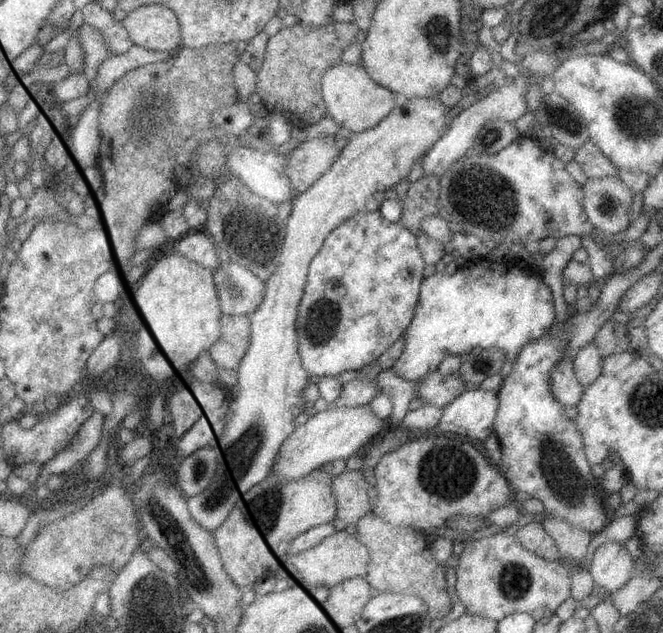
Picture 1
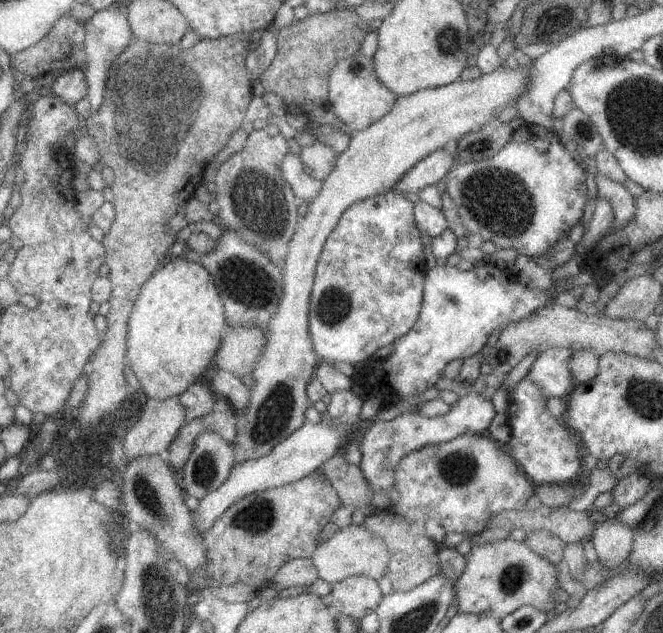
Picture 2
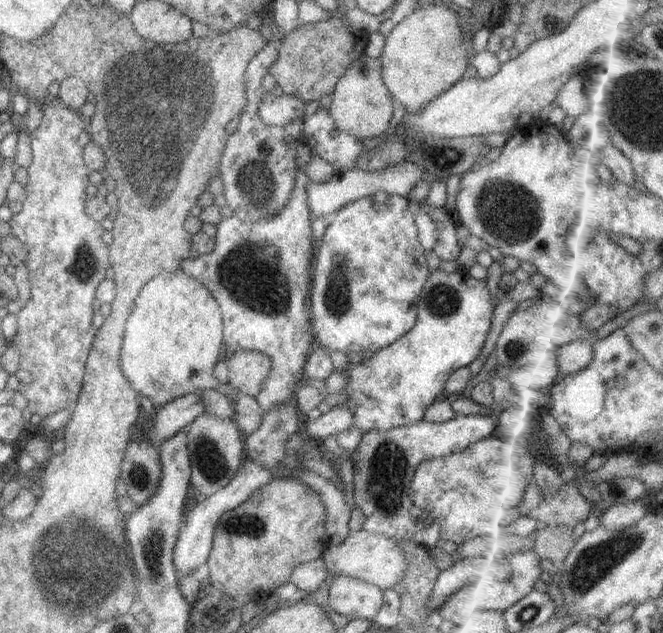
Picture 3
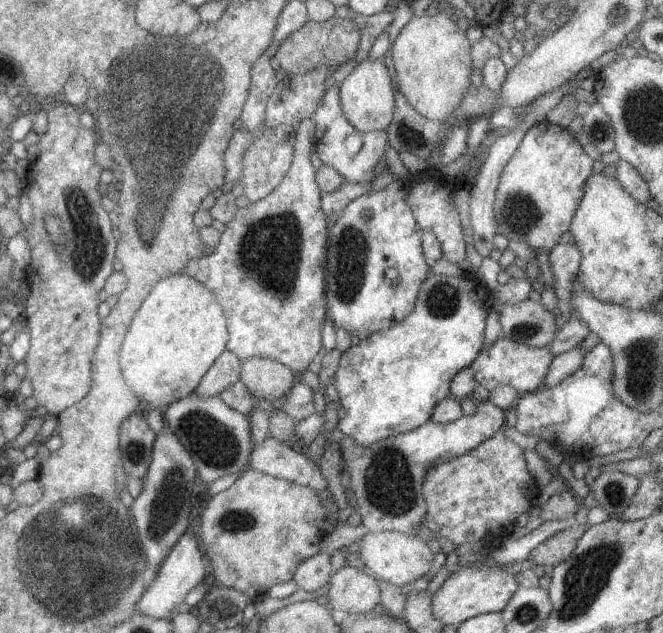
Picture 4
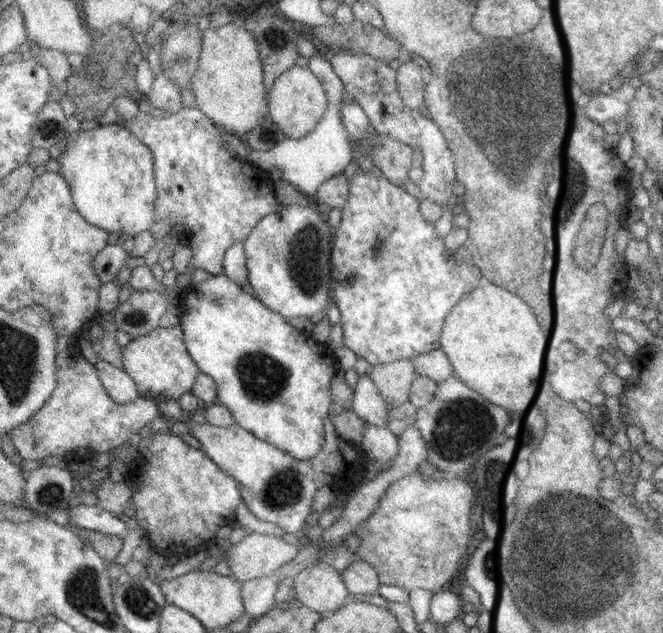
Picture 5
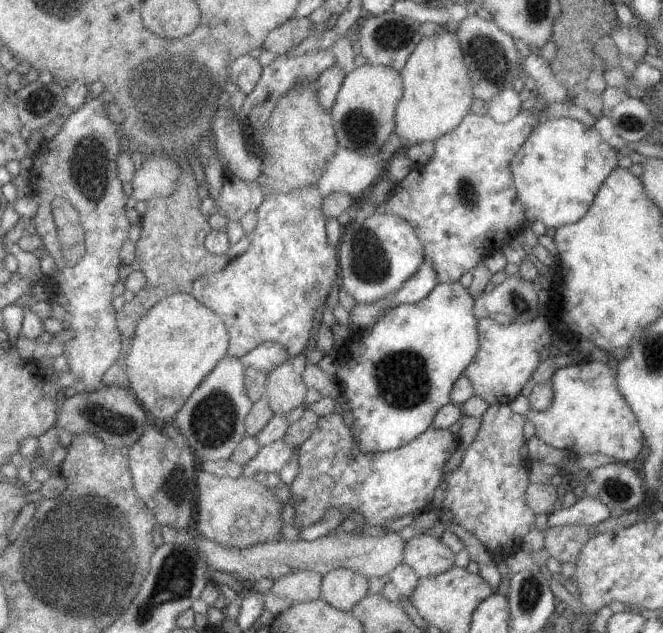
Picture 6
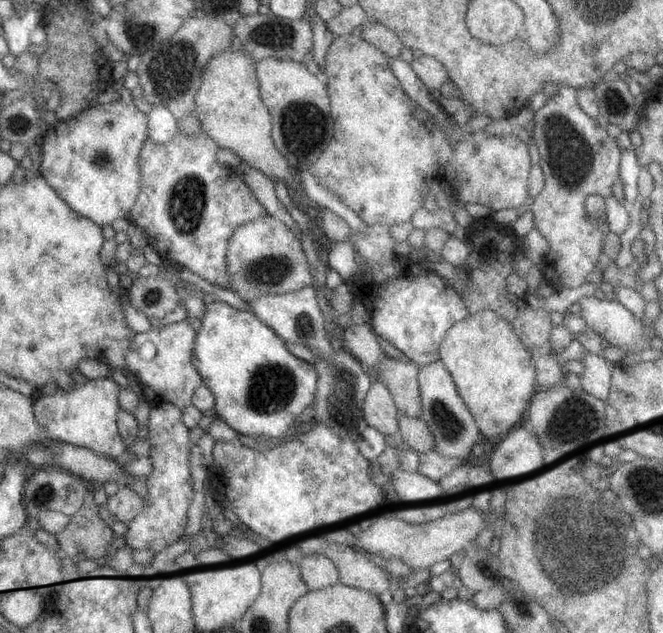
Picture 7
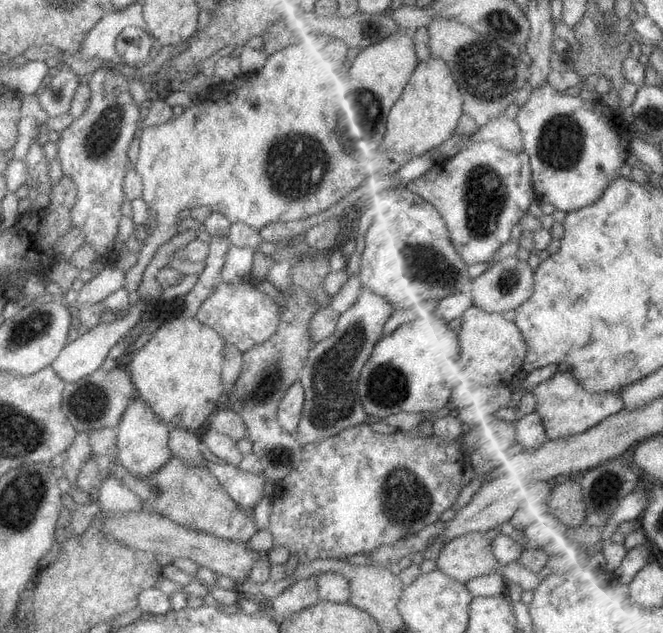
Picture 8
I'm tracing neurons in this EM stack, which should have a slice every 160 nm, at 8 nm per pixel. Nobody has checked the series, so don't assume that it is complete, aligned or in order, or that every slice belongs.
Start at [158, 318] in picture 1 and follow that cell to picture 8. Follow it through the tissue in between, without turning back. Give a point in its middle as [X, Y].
[177, 373]

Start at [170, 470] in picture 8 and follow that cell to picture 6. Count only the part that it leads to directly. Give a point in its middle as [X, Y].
[235, 512]

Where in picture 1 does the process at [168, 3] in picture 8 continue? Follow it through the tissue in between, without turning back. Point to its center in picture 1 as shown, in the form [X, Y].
[151, 27]

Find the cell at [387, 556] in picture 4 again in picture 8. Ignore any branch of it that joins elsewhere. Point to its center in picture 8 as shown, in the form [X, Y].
[469, 556]

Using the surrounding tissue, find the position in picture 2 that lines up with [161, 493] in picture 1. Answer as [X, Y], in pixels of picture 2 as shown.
[156, 496]

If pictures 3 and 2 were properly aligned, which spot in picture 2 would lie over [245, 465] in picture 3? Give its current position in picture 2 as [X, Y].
[246, 460]

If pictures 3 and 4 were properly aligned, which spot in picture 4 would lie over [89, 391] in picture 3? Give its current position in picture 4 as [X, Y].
[90, 386]

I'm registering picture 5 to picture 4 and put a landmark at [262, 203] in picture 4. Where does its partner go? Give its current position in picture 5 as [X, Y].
[406, 203]

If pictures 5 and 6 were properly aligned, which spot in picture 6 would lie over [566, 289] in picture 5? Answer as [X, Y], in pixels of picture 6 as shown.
[84, 290]

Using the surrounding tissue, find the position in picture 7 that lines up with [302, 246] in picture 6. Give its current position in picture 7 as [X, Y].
[362, 254]

